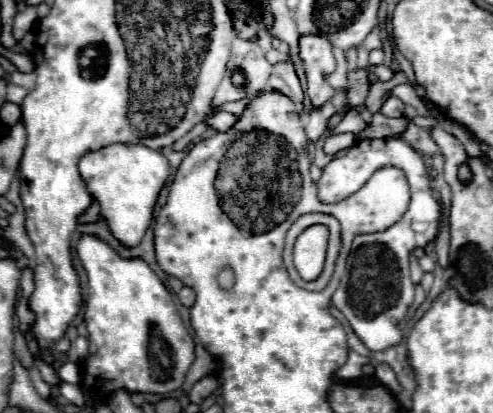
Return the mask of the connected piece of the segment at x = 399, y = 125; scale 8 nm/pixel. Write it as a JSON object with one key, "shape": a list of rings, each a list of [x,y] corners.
{"shape":[[[381,112],[373,114],[373,120],[369,122],[367,130],[359,132],[359,138],[387,138],[387,136],[397,136],[403,134],[407,128],[407,120],[401,118],[387,118]]]}

